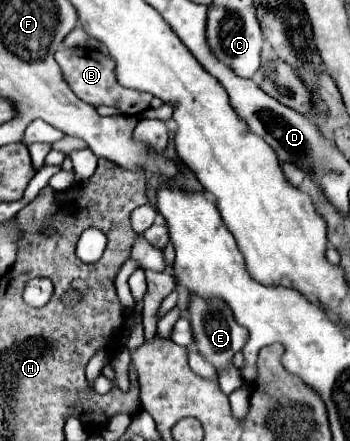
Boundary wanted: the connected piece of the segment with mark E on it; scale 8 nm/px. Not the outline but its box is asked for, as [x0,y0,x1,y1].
[188,295,248,395]

